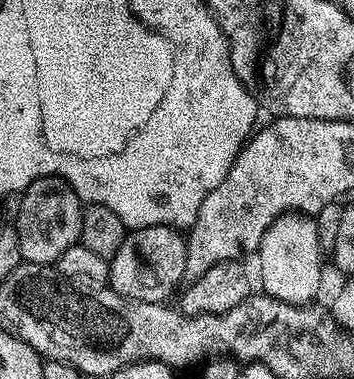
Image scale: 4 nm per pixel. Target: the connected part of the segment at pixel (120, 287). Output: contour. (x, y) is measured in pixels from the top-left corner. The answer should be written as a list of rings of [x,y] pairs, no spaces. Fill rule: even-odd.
[[[170,225],[132,229],[126,234],[124,243],[109,260],[109,264],[109,288],[117,295],[141,303],[163,303],[171,299],[167,297],[176,296],[187,277],[187,238]]]

